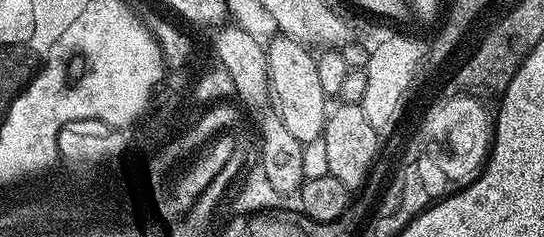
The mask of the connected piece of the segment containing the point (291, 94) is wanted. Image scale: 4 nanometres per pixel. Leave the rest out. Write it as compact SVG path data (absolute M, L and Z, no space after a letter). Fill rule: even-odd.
M281 32L273 33L269 37L266 49L268 75L272 85L275 109L301 142L307 144L315 138L321 137L326 121L326 110L324 112L326 95L321 81L318 80L317 59L313 52L311 54L308 51L311 49L305 43Z

